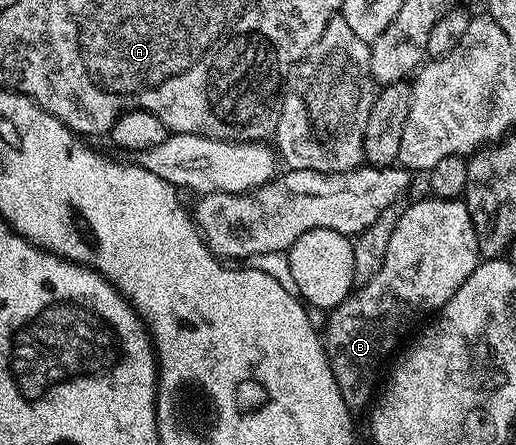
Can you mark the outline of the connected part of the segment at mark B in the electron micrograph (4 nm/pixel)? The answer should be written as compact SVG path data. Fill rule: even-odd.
M427 197L401 209L378 276L365 286L353 289L327 315L322 331L324 351L342 392L342 400L346 400L353 412L360 412L364 405L367 407L373 401L378 390L376 373L387 360L388 353L399 344L400 337L419 318L441 310L482 261L467 205L460 200Z

